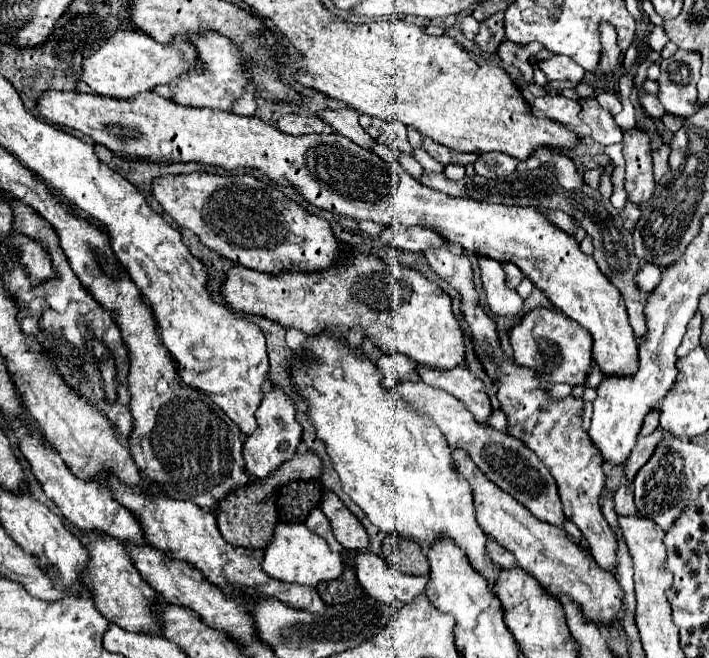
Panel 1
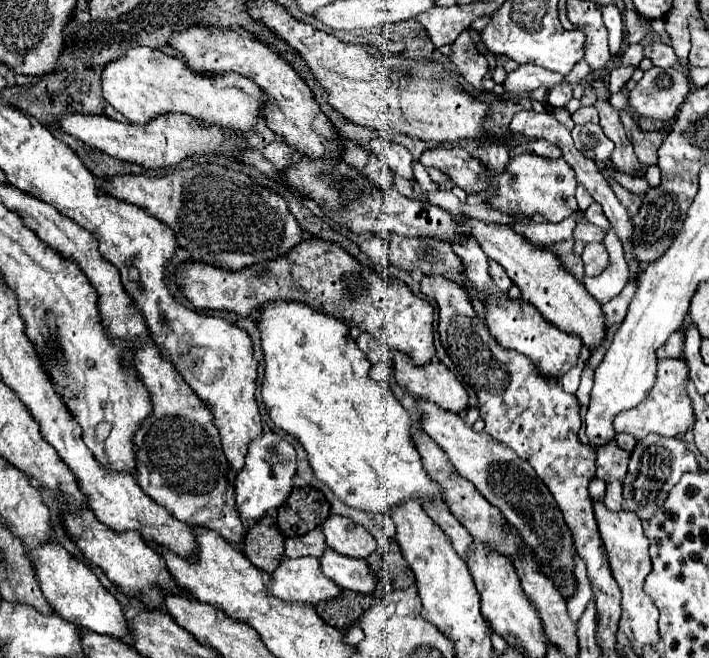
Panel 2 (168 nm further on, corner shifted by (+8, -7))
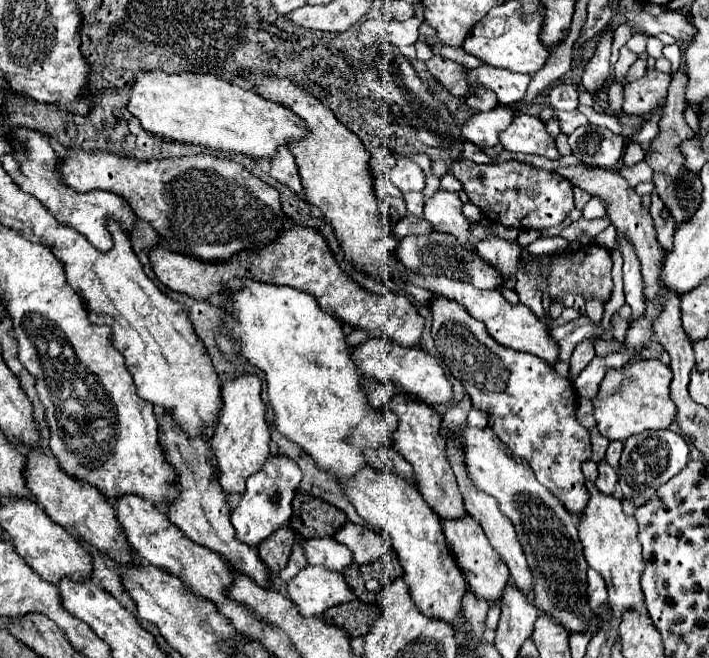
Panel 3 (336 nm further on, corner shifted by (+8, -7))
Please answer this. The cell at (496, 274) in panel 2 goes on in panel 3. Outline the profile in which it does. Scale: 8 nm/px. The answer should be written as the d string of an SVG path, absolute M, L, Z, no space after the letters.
M499 237L483 239L477 243L475 249L477 253L481 253L485 261L489 261L491 265L497 265L497 269L509 275L513 275L513 271L517 269L517 261L521 257L521 247L517 241L507 241Z

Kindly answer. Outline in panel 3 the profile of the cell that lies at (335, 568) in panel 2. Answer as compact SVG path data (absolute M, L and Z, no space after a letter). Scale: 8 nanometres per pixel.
M299 537L299 543L305 549L305 557L309 565L323 565L327 569L341 573L353 561L353 555L349 553L349 549L345 549L345 545L341 545L333 537L325 537L325 539L301 539Z

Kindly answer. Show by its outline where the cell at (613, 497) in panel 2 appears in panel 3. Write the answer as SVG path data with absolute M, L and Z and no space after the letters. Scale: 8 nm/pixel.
M601 461L599 463L599 477L595 479L595 485L605 495L611 495L613 493L615 485L617 485L617 473L613 471L613 467L607 461Z

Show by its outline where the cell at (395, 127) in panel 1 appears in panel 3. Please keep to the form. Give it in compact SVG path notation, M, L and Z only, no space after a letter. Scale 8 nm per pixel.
M409 159L397 161L397 165L389 177L391 177L391 183L403 193L405 191L423 191L423 187L425 187L425 175L423 175L421 167Z

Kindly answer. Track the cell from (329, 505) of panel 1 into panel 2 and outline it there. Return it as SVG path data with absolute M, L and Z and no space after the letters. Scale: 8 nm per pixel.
M331 513L321 529L325 533L327 545L341 555L367 559L377 549L377 541L361 525L347 517Z

